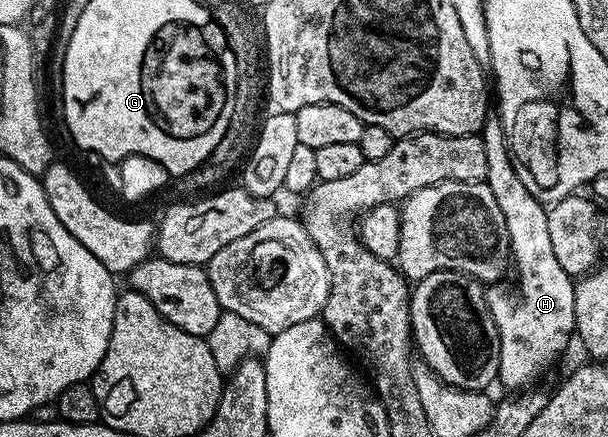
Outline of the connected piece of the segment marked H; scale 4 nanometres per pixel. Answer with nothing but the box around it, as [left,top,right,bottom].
[482,116,574,386]

